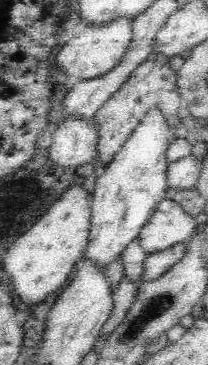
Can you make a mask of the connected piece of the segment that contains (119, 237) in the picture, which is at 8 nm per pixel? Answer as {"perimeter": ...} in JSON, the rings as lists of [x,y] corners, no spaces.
{"perimeter":[[[152,108],[132,131],[122,148],[114,155],[112,162],[98,176],[94,190],[90,195],[90,220],[87,243],[81,248],[80,261],[87,260],[95,264],[100,271],[121,258],[128,244],[136,239],[140,229],[156,205],[166,198],[166,171],[169,166],[166,159],[168,146],[183,135],[182,128],[169,130],[163,124],[159,112]]]}

